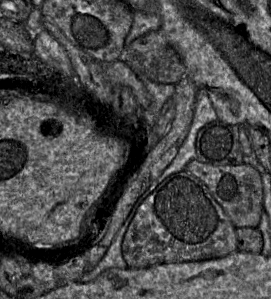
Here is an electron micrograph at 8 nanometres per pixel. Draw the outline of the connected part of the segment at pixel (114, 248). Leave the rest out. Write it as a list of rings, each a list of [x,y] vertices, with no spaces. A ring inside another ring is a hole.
[[[146,195],[143,197],[141,202],[138,202],[135,208],[132,207],[128,217],[125,222],[121,226],[121,228],[116,233],[112,243],[110,244],[107,252],[103,256],[103,258],[98,262],[98,264],[89,271],[86,271],[79,281],[75,282],[89,282],[96,279],[103,271],[109,268],[121,268],[126,269],[128,265],[122,255],[122,242],[125,236],[125,233],[135,216],[135,213],[139,207],[139,205],[146,199]]]

